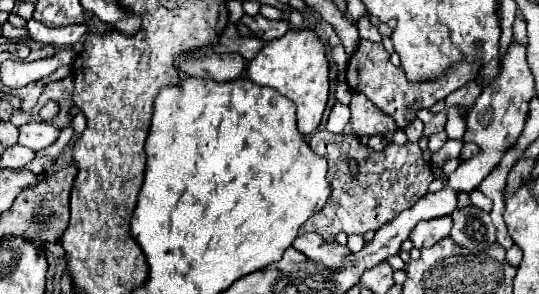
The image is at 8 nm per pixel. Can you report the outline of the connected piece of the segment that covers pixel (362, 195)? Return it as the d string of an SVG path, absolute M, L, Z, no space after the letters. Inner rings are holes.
M316 131L312 137L310 137L310 149L318 155L324 155L326 161L328 161L328 183L330 183L330 197L328 197L328 203L324 205L322 211L318 211L316 215L312 215L302 227L300 227L300 233L308 233L308 231L314 231L318 235L322 235L326 241L334 241L336 233L338 231L346 231L348 235L364 235L366 231L378 231L382 225L390 223L392 219L396 219L404 209L410 209L418 199L422 199L426 193L428 193L428 185L434 181L434 173L430 169L430 165L424 161L422 157L422 149L418 143L404 143L404 145L396 145L396 143L388 143L384 151L372 151L370 147L362 145L356 137L352 135L334 135L330 131ZM348 159L356 159L358 165L360 165L360 175L356 179L350 177L350 171L348 171Z

